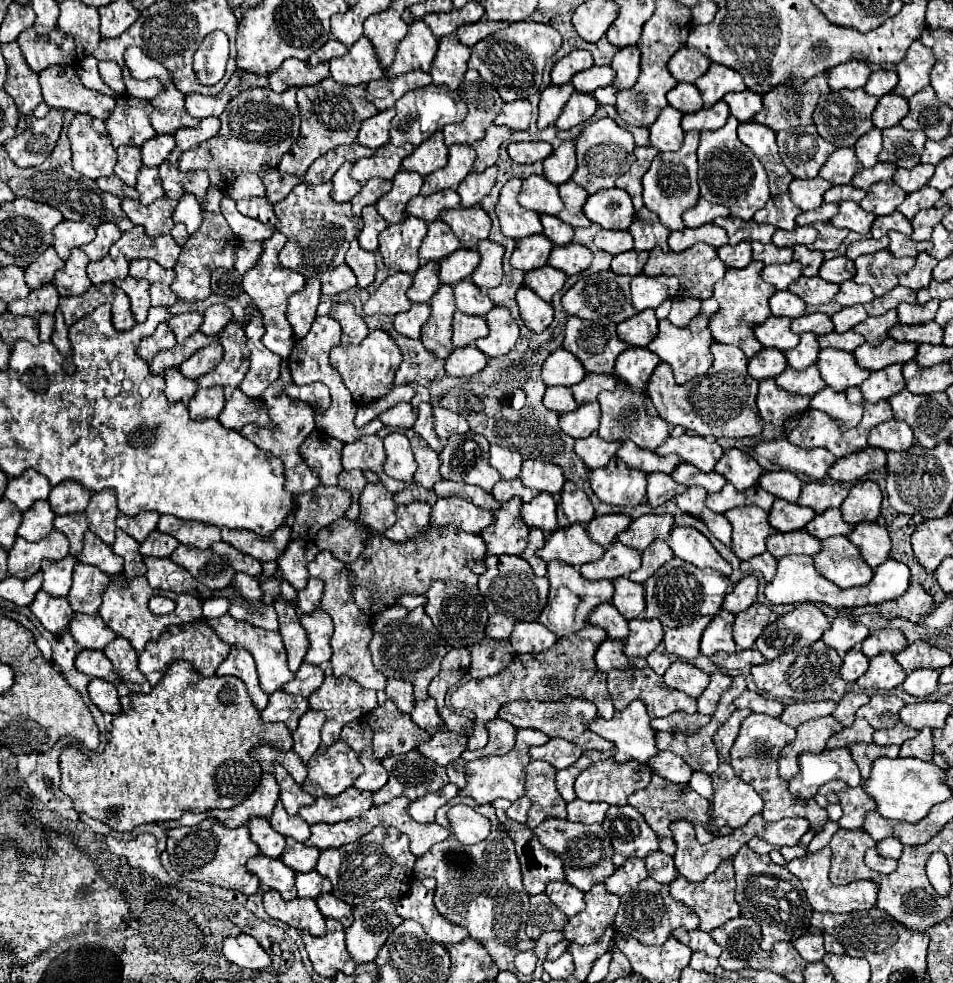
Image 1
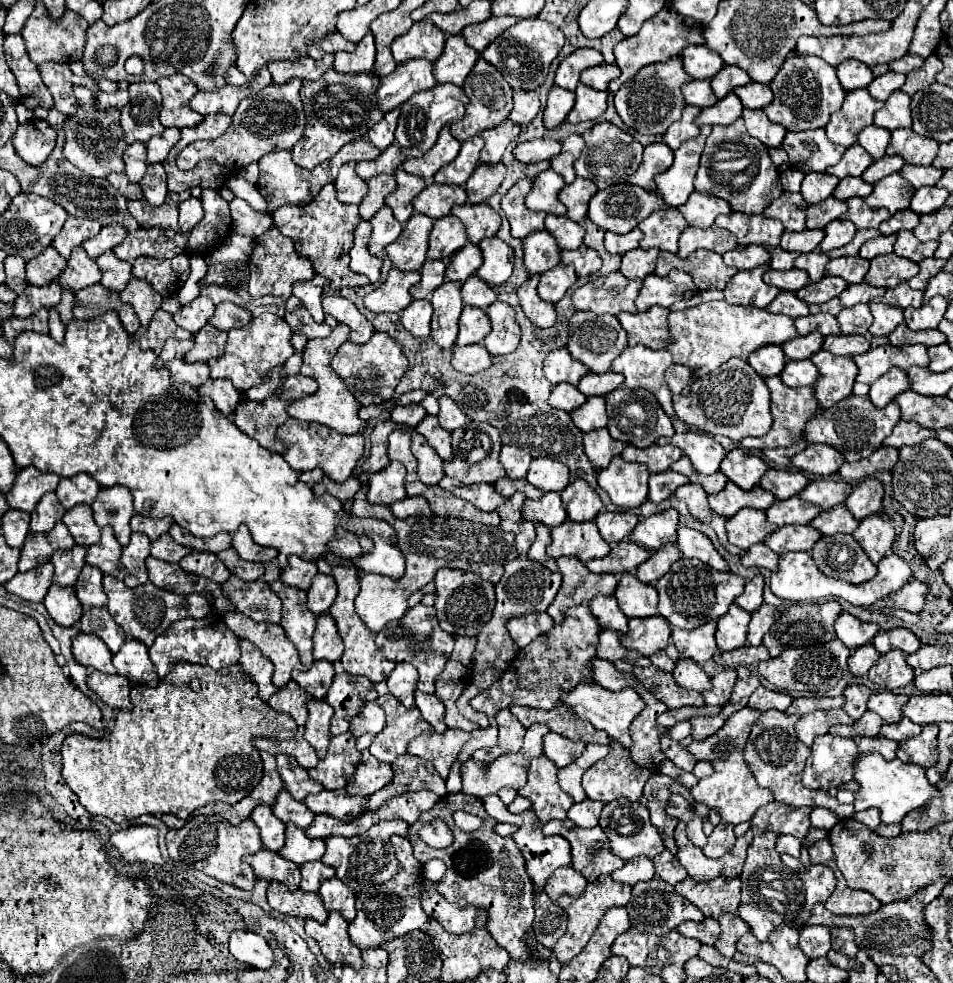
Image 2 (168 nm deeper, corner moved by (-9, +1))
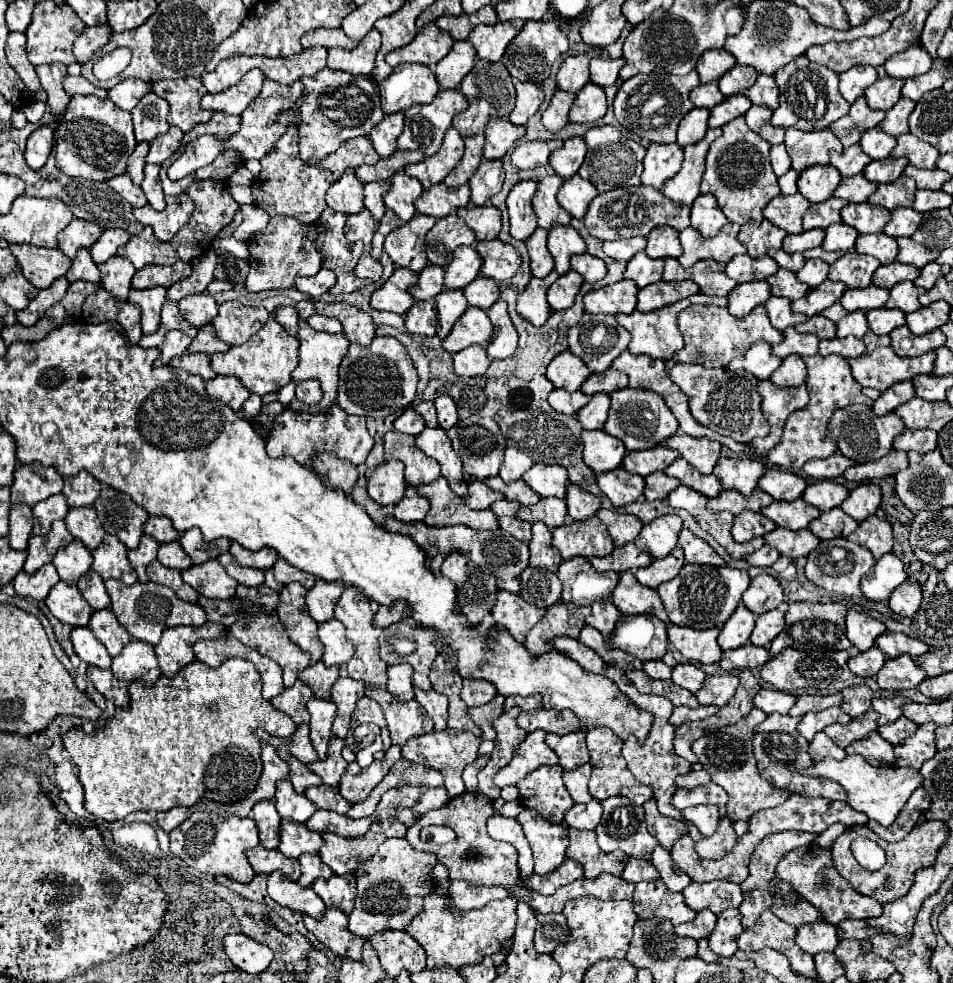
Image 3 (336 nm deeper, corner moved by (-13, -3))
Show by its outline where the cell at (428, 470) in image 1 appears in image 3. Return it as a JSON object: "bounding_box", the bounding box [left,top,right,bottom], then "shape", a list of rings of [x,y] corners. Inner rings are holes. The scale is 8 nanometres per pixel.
{"bounding_box":[384,431,440,487],"shape":[[[398,431],[384,435],[384,459],[396,459],[406,465],[406,481],[412,487],[434,483],[440,477],[438,461],[426,457],[414,443],[414,437]]]}

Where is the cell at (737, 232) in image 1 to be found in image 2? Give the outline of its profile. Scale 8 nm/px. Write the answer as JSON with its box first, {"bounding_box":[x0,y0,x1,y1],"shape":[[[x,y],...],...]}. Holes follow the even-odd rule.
{"bounding_box":[716,213,784,247],"shape":[[[730,213],[716,217],[716,225],[736,235],[738,245],[766,245],[778,247],[780,235],[784,227],[778,219],[770,219],[764,215],[746,215],[746,213]]]}

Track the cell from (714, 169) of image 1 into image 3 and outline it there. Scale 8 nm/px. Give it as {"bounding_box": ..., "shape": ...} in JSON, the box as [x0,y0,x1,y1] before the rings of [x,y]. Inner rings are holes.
{"bounding_box":[700,117,780,223],"shape":[[[744,117],[722,127],[722,137],[718,137],[706,155],[706,171],[702,177],[700,193],[712,193],[732,223],[746,223],[750,219],[762,221],[764,207],[780,195],[778,177],[770,165],[770,143],[760,139],[752,129],[748,129]]]}

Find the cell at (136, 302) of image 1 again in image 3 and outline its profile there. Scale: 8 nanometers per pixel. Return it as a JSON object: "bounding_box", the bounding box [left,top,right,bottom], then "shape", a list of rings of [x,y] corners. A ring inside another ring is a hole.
{"bounding_box":[128,287,166,335],"shape":[[[152,287],[152,289],[142,289],[130,291],[128,301],[134,305],[140,305],[142,309],[142,331],[144,335],[150,335],[158,329],[160,325],[160,309],[166,299],[166,289],[164,287]]]}

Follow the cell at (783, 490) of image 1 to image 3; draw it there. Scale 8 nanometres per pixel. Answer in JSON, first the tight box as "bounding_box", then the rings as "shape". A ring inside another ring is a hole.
{"bounding_box":[758,469,806,501],"shape":[[[768,469],[758,481],[758,487],[772,495],[776,501],[796,501],[806,489],[806,479],[796,473]]]}

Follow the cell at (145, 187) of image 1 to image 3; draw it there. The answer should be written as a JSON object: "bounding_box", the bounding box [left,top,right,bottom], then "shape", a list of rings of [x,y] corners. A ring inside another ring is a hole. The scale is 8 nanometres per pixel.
{"bounding_box":[142,165,166,211],"shape":[[[146,165],[144,167],[144,181],[142,181],[142,191],[148,199],[148,203],[156,209],[156,211],[162,211],[166,201],[164,201],[164,191],[162,191],[162,183],[160,183],[160,177],[158,177],[158,171],[160,171],[160,165]]]}

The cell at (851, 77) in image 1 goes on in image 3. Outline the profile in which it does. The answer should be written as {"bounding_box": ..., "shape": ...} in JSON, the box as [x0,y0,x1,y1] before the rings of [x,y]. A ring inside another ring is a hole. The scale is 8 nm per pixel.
{"bounding_box":[840,65,876,103],"shape":[[[866,65],[866,67],[854,67],[854,69],[848,69],[840,75],[840,93],[842,97],[852,103],[854,99],[862,97],[864,91],[876,81],[876,69]]]}

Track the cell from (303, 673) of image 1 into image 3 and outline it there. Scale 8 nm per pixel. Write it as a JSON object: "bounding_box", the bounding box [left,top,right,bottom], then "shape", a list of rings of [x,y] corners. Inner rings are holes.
{"bounding_box":[298,661,338,699],"shape":[[[318,661],[316,665],[310,665],[306,667],[298,679],[308,685],[314,693],[314,697],[318,699],[330,699],[330,691],[332,691],[332,685],[336,683],[338,679],[338,667],[326,667],[322,661]]]}

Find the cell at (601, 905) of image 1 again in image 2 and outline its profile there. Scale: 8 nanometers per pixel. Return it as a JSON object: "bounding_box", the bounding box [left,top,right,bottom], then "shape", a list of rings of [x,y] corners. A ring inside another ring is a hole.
{"bounding_box":[552,875,632,965],"shape":[[[606,875],[606,877],[600,877],[598,881],[588,883],[586,889],[584,889],[584,893],[582,893],[580,897],[562,895],[562,897],[556,899],[556,903],[558,903],[558,905],[566,911],[566,915],[568,915],[568,929],[566,929],[566,933],[556,941],[556,945],[554,945],[554,949],[552,949],[552,953],[556,955],[556,959],[558,959],[562,965],[564,965],[566,961],[570,961],[572,957],[576,957],[576,955],[584,949],[584,945],[588,943],[590,935],[594,933],[594,929],[596,929],[598,921],[602,919],[602,913],[606,913],[606,909],[628,903],[628,899],[630,899],[630,889],[632,889],[630,885],[616,883],[610,875]]]}

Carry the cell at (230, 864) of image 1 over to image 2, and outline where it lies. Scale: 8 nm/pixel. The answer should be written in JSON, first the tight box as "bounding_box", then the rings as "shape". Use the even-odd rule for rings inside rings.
{"bounding_box":[166,815,262,889],"shape":[[[198,815],[192,817],[182,829],[170,829],[166,833],[168,853],[174,861],[184,861],[200,869],[202,873],[222,881],[236,885],[240,889],[252,889],[256,883],[256,875],[242,861],[244,855],[256,853],[262,847],[260,831],[252,819],[242,821],[240,825],[230,825],[228,821],[222,821],[218,815]]]}

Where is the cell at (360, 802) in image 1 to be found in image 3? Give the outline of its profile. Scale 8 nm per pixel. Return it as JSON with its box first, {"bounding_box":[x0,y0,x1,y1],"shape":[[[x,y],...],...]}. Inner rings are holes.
{"bounding_box":[306,785,350,815],"shape":[[[328,785],[308,787],[308,789],[306,789],[306,797],[308,797],[318,809],[336,811],[336,813],[340,813],[340,815],[346,815],[348,809],[350,809],[350,803],[340,795],[338,787],[328,787]]]}

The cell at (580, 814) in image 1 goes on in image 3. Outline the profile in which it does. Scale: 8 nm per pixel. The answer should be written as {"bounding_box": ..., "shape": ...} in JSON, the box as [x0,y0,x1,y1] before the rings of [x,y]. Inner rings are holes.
{"bounding_box":[564,799,602,829],"shape":[[[592,799],[586,805],[574,805],[566,813],[564,821],[568,827],[574,827],[574,829],[596,829],[600,817],[602,817],[602,805],[600,801]]]}

